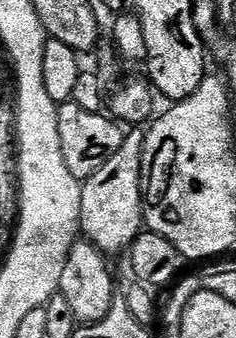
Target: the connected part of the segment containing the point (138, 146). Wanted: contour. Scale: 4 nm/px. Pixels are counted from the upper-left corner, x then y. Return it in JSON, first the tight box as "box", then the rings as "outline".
{"box":[80,129,145,253],"outline":[[[132,129],[127,132],[122,141],[122,149],[98,169],[90,178],[83,180],[80,189],[80,231],[87,242],[93,243],[99,251],[111,253],[111,251],[127,252],[132,242],[138,238],[144,223],[144,204],[140,198],[140,155],[144,152],[145,132],[140,129]]]}

